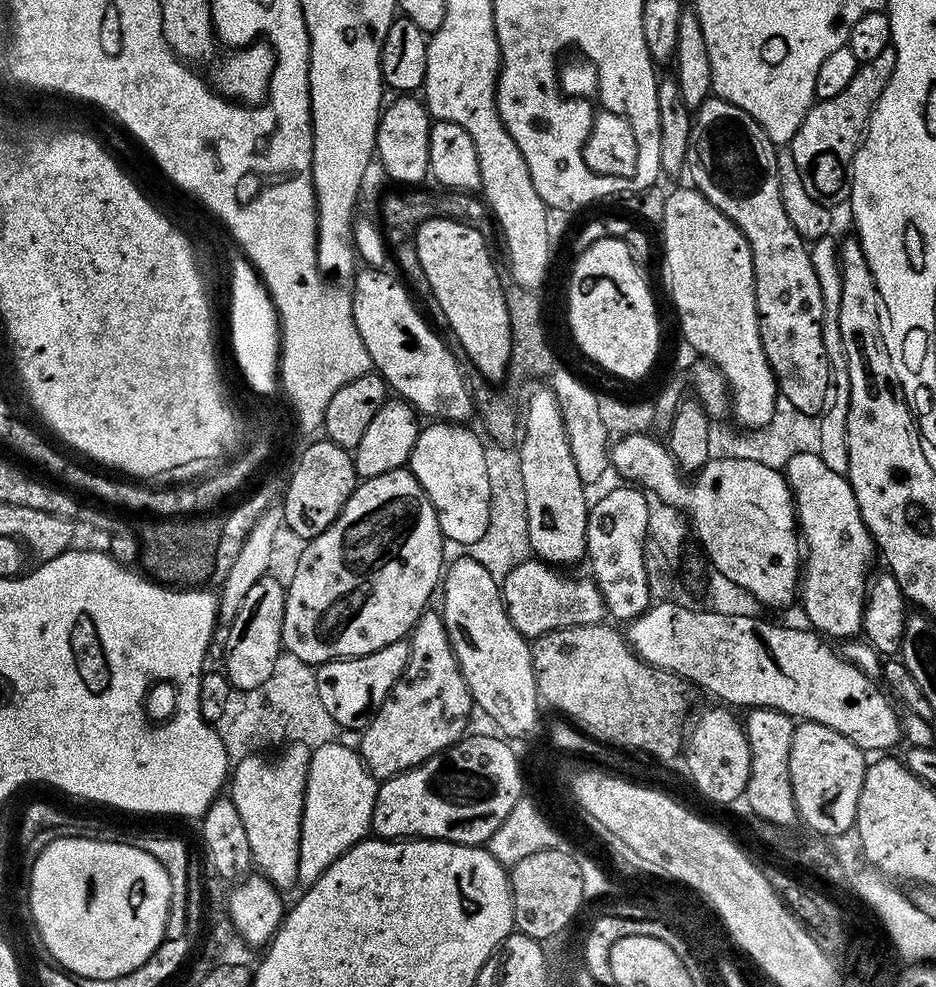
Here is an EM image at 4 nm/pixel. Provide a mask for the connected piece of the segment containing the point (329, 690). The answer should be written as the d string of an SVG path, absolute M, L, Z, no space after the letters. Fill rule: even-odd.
M408 640L382 646L382 650L365 656L353 656L347 660L331 660L315 669L317 693L322 698L325 714L329 721L344 728L363 730L376 717L376 712L386 702L392 687L404 672L408 661Z

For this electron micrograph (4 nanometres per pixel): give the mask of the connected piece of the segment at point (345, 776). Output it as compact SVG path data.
M325 739L311 749L298 851L297 885L301 889L314 886L314 882L318 882L318 878L322 878L322 874L326 874L326 870L334 866L334 862L338 862L342 854L346 854L346 850L369 839L377 787L378 781L372 777L370 770L364 765L364 759L360 757L359 751L353 745L351 748L348 744L339 744L336 740Z

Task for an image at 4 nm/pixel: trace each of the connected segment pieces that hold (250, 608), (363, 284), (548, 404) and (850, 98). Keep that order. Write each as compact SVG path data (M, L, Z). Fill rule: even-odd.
M271 575L258 578L254 586L242 598L238 614L227 625L228 649L224 652L223 673L233 689L252 694L256 688L263 689L271 678L274 662L282 653L282 622L284 621L284 593L286 585Z
M365 267L363 271L355 273L350 295L354 326L358 326L373 369L380 373L389 389L399 399L408 401L421 417L432 416L428 418L440 422L468 422L474 416L473 396L465 373L460 373L457 353L452 353L440 341L439 334L432 332L423 314L416 309L411 294L388 270Z
M544 386L544 388L536 388L528 396L528 405L522 410L522 439L521 446L521 460L522 460L522 477L523 485L526 488L526 518L529 520L529 546L531 551L535 553L539 559L543 560L545 564L553 566L564 566L560 564L576 564L585 559L586 544L586 526L587 516L590 507L590 499L586 493L586 485L578 476L577 467L575 466L574 457L570 450L570 442L567 440L567 432L564 429L562 414L560 413L559 403L555 400L555 394L552 392L551 387Z
M891 46L882 50L878 58L860 65L858 74L854 74L846 90L835 98L816 100L806 118L802 118L802 126L798 126L798 134L794 134L790 147L794 166L798 166L798 174L802 174L802 186L806 186L814 202L824 204L830 210L836 210L839 204L849 203L852 163L867 133L868 120L872 117L878 98L882 90L886 90L890 74L894 74L895 61L896 51Z

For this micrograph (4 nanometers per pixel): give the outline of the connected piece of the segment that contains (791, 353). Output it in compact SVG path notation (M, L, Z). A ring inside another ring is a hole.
M710 98L706 102L702 102L702 106L695 109L694 119L692 121L692 133L690 134L690 146L688 147L688 163L686 165L686 176L689 176L691 187L697 192L703 194L704 197L715 206L719 212L726 214L726 218L730 218L730 222L734 222L738 226L740 233L746 238L746 242L750 246L750 254L752 255L752 265L754 266L754 290L756 291L756 316L760 319L759 338L762 342L763 352L767 356L767 362L775 374L777 389L779 393L788 398L795 408L803 412L803 414L819 417L827 407L831 393L831 376L829 374L829 359L826 358L825 340L822 338L821 324L823 322L823 296L822 288L818 282L818 275L814 272L814 265L811 261L809 245L798 234L798 230L794 230L794 225L790 223L790 218L786 218L786 206L782 206L782 194L780 193L780 179L778 178L778 158L776 157L778 146L766 134L766 130L762 130L762 126L758 126L758 122L754 122L754 118L750 118L750 114L746 114L746 110L742 110L738 106L734 106L730 102L719 98Z

